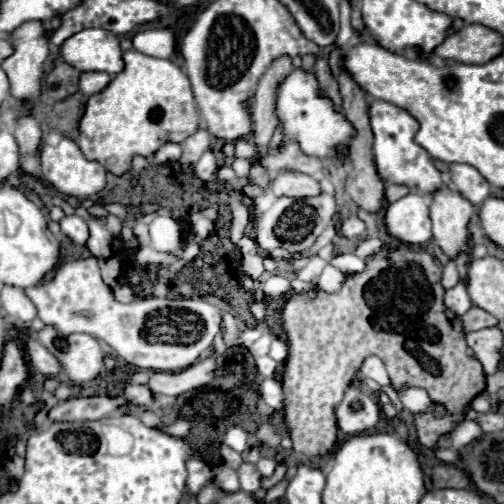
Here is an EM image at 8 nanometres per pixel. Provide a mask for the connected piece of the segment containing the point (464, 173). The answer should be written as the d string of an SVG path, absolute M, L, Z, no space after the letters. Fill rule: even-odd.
M450 164L452 172L452 184L454 188L470 200L474 206L480 206L484 198L490 196L492 186L484 180L484 176L470 164Z

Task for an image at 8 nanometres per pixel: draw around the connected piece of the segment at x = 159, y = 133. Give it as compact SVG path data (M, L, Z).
M138 50L124 52L126 68L108 84L106 90L88 98L86 112L80 120L80 138L78 146L86 158L100 162L112 174L126 174L130 172L130 164L134 156L150 158L160 146L166 142L182 144L188 136L192 136L200 128L200 112L194 102L194 94L190 88L190 80L184 70L166 58L146 56Z

